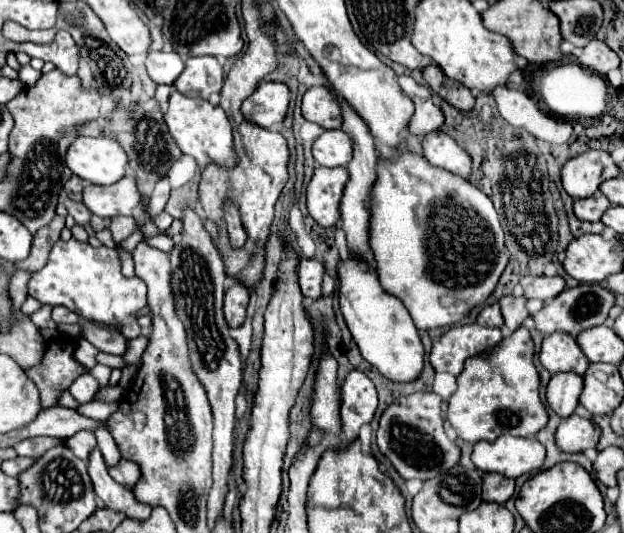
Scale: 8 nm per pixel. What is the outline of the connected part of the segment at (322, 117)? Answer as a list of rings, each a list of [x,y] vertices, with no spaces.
[[[310,87],[302,97],[302,115],[322,129],[340,129],[342,113],[334,95],[326,87]]]

